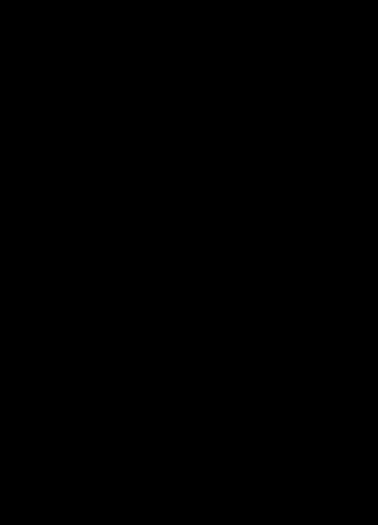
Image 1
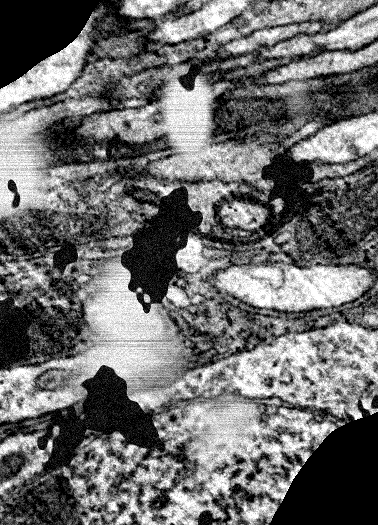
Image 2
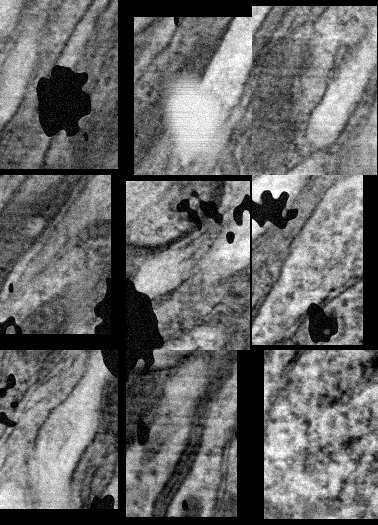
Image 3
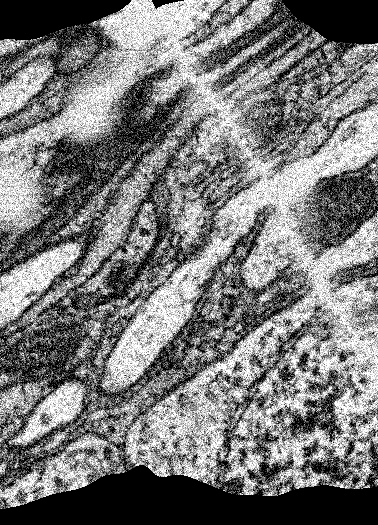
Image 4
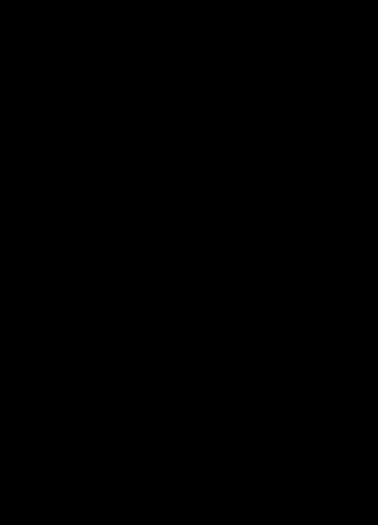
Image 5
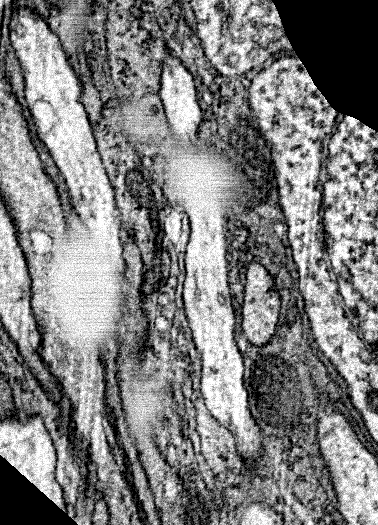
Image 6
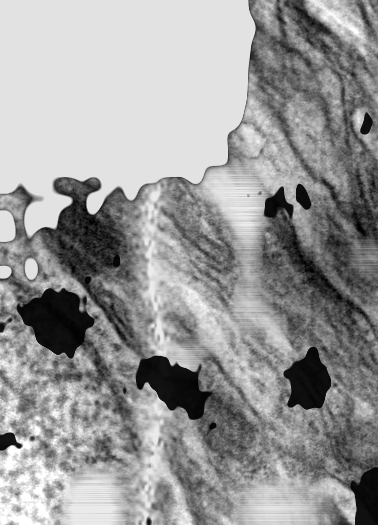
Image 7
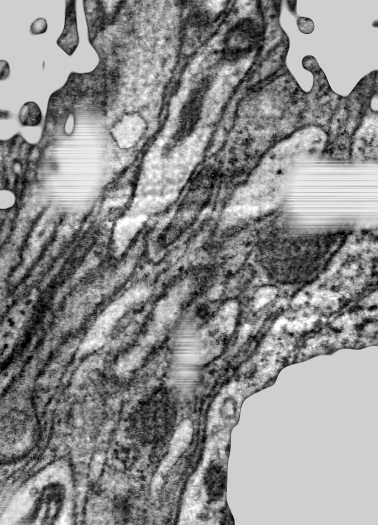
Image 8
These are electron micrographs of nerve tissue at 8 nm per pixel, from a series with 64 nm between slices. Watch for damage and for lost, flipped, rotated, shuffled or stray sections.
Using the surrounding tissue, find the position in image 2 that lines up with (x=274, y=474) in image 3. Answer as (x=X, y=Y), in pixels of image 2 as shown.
(x=88, y=468)

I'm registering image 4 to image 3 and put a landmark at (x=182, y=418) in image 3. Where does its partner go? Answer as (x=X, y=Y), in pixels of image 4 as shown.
(x=356, y=258)

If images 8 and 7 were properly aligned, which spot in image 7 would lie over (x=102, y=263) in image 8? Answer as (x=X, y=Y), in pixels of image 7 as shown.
(x=274, y=273)

